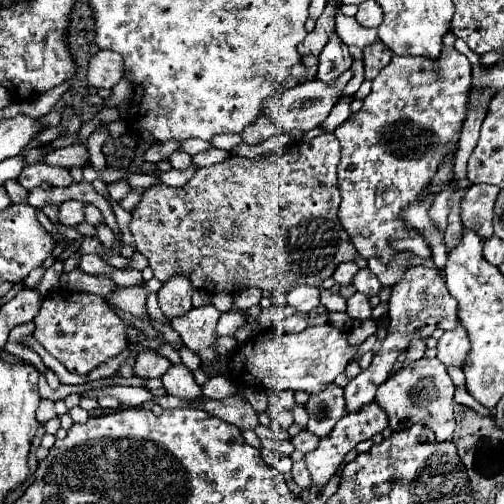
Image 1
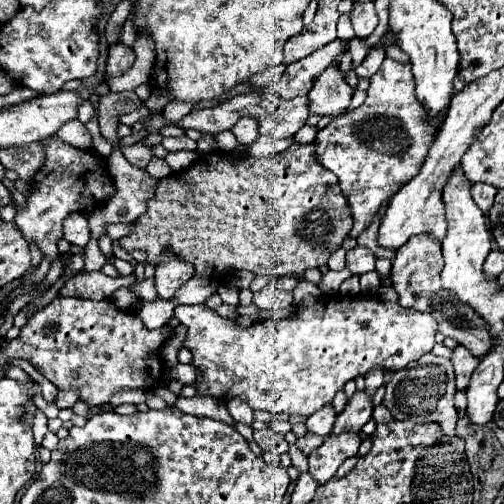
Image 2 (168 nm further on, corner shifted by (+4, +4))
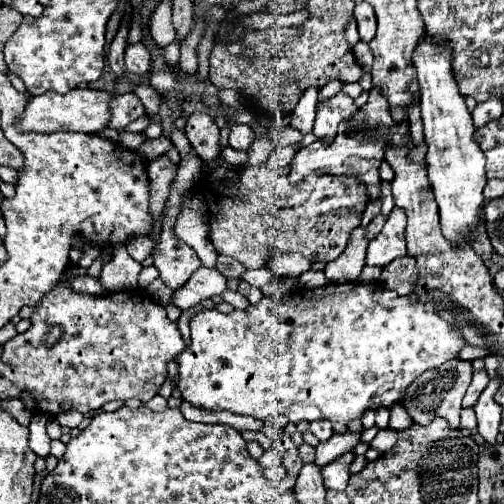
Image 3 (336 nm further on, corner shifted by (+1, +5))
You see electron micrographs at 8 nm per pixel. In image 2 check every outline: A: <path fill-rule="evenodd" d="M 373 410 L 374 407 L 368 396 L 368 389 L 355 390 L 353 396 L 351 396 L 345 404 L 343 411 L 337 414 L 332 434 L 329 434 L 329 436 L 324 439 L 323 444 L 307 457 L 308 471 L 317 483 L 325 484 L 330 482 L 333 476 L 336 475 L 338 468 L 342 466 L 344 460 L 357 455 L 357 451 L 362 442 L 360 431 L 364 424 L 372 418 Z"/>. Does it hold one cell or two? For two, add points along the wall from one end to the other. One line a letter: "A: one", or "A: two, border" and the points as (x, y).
A: two, border (332, 433), (344, 431), (359, 433)

